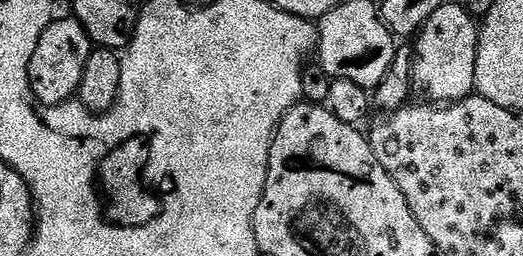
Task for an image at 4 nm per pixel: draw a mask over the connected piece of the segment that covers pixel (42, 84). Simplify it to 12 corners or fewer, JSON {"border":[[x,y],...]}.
{"border":[[52,19],[29,62],[40,105],[68,103],[92,50],[79,20]]}

